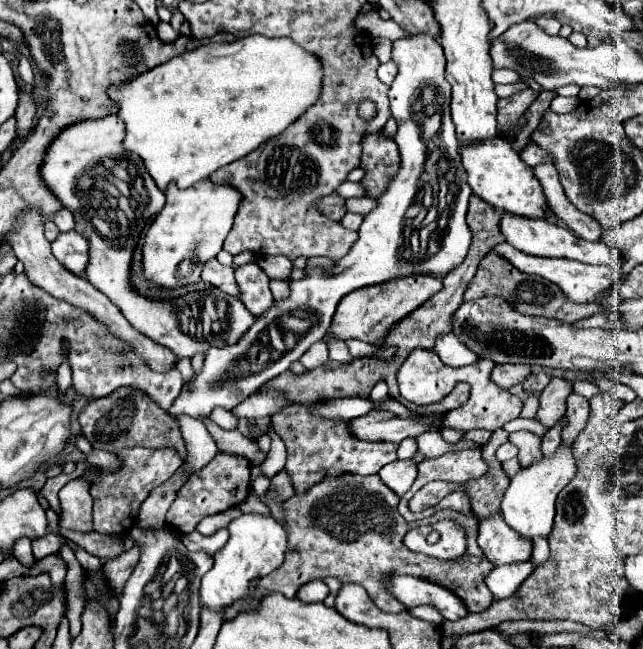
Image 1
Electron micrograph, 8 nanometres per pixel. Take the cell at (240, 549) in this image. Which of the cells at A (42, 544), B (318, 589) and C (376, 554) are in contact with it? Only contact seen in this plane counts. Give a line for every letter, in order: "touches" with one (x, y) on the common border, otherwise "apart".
A: apart
B: apart
C: touches (283, 554)

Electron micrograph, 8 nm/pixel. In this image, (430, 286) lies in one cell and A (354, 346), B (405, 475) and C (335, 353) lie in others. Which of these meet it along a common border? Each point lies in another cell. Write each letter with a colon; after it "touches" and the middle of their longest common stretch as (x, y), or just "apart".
A: touches (362, 340)
B: apart
C: touches (336, 336)

